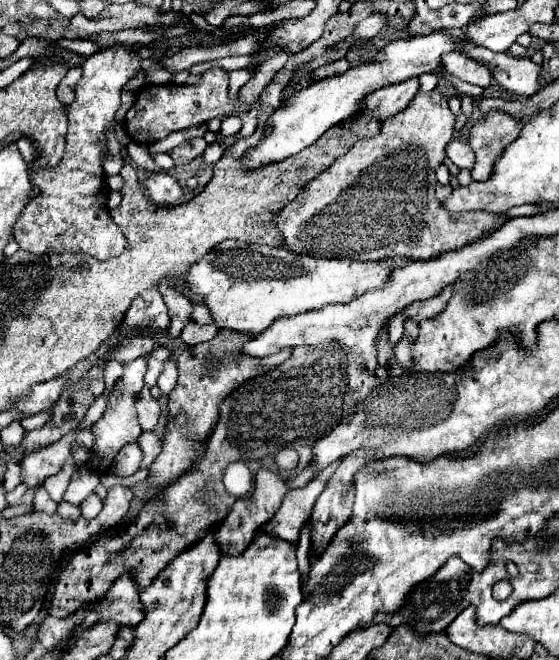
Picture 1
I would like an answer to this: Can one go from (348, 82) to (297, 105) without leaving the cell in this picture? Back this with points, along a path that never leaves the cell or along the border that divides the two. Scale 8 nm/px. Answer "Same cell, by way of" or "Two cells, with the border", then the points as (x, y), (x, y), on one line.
Same cell, by way of (323, 99)

